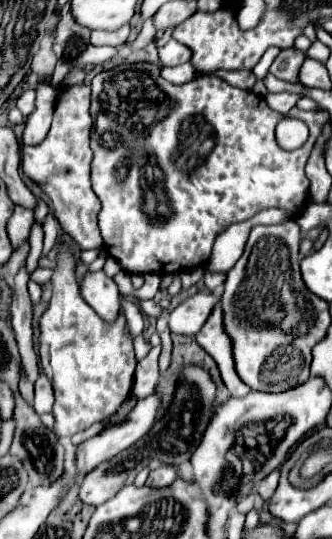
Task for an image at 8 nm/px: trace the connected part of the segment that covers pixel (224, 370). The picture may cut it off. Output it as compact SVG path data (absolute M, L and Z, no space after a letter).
M220 304L216 305L205 325L195 335L195 341L215 359L219 365L223 383L227 385L233 397L245 397L251 389L237 377L235 361L233 361L233 341L224 330L223 310Z

